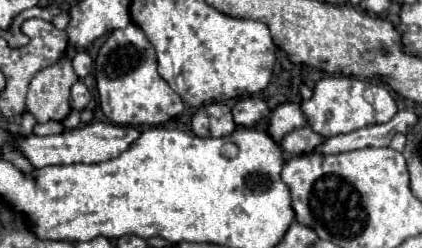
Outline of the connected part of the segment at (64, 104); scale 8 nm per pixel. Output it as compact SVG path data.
M62 57L58 63L38 71L30 83L26 109L36 117L38 123L64 121L70 113L70 87L78 79L74 77L72 63Z

